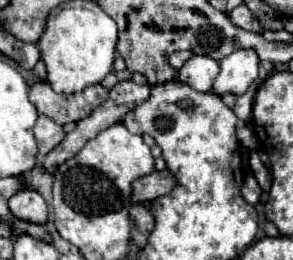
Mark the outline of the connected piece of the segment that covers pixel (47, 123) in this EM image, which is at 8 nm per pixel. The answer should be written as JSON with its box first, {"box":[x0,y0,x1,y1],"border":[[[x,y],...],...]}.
{"box":[33,116,65,156],"border":[[[39,116],[37,118],[37,124],[33,128],[33,134],[35,134],[35,140],[37,140],[37,148],[39,148],[39,154],[45,156],[49,154],[55,146],[59,146],[59,142],[65,138],[65,132],[63,132],[63,126],[55,124],[51,118],[47,116]]]}

